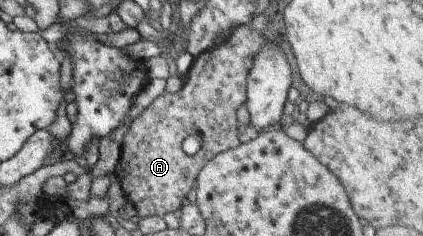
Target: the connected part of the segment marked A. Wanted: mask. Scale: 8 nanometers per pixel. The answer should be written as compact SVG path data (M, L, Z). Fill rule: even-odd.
M248 26L235 28L219 45L205 50L192 61L185 83L178 92L170 94L164 91L128 126L115 174L125 198L132 202L141 219L147 216L164 217L168 212L176 212L188 192L194 188L200 170L221 152L239 145L240 124L236 119L236 110L247 101L248 72L252 68L253 56L262 50L264 44L268 44L268 41L261 32ZM195 134L202 135L203 145L196 154L189 156L183 152L182 143L188 136Z

